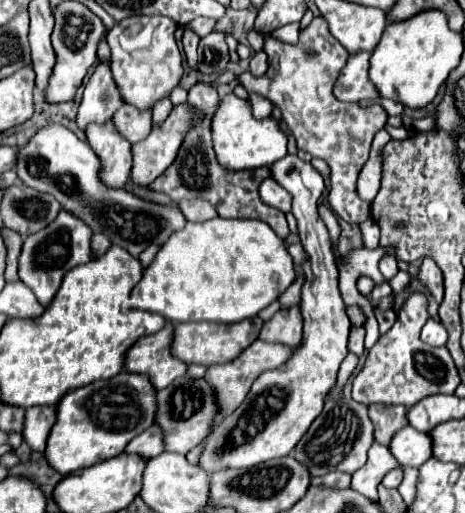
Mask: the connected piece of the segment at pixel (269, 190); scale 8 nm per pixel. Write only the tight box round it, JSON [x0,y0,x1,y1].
[259,178,291,212]

